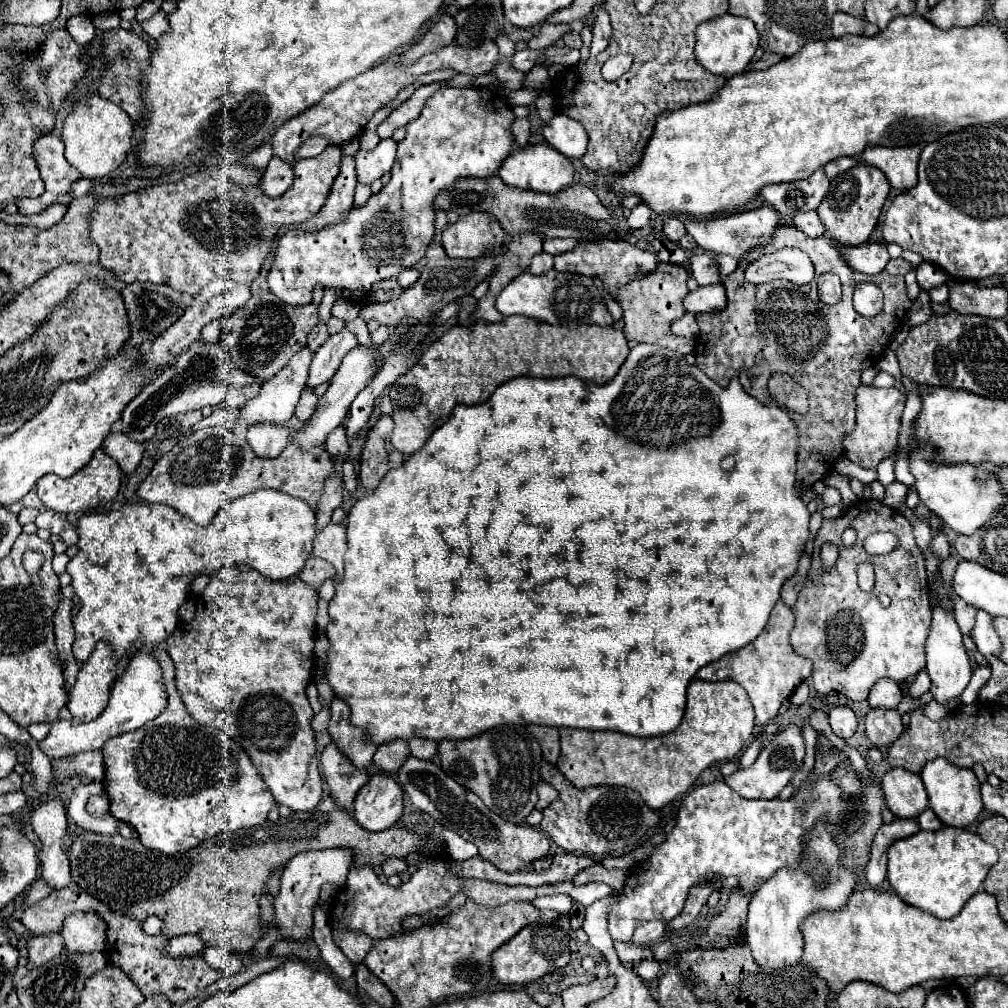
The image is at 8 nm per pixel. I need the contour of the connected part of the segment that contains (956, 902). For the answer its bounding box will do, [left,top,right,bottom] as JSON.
[887,826,997,918]

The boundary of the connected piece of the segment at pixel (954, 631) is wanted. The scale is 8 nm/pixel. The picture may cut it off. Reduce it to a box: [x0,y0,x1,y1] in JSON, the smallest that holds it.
[925,600,971,704]

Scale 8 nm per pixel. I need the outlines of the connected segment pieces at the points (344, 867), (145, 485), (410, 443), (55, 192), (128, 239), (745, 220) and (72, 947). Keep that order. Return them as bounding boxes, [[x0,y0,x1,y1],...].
[[275,848,353,942],[137,426,333,526],[389,316,629,456],[17,134,81,214],[89,146,341,296],[685,206,781,260],[61,912,105,954]]

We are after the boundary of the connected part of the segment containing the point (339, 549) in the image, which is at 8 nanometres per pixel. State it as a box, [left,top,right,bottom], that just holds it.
[313,522,347,579]

